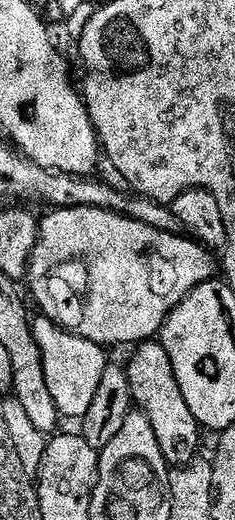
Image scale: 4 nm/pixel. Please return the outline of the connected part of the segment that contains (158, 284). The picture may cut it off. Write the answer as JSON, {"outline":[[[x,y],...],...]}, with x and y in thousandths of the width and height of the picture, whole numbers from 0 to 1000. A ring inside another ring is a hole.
{"outline":[[[243,400],[196,410],[200,417],[166,423],[166,456],[149,477],[132,483],[132,496],[115,510],[111,544],[132,544],[132,562],[166,583],[162,598],[213,615],[234,617],[247,629],[302,638],[319,646],[362,650],[400,662],[477,665],[472,662],[557,662],[587,665],[613,658],[643,658],[689,640],[694,621],[711,617],[711,606],[770,583],[800,565],[838,550],[919,537],[932,508],[915,502],[919,487],[902,479],[868,477],[860,469],[834,469],[826,462],[779,450],[689,446],[651,435],[617,435],[579,423],[553,423],[540,415],[511,415],[498,408],[430,404],[426,400]]]}

